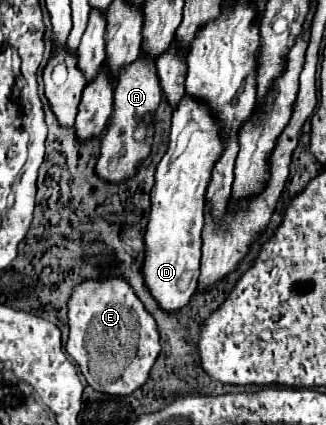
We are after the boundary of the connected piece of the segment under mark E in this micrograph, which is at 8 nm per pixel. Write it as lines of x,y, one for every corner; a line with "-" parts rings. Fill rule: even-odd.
125,280
77,284
69,300
67,352
93,390
111,396
133,394
147,378
159,356
159,334
153,316
143,308

